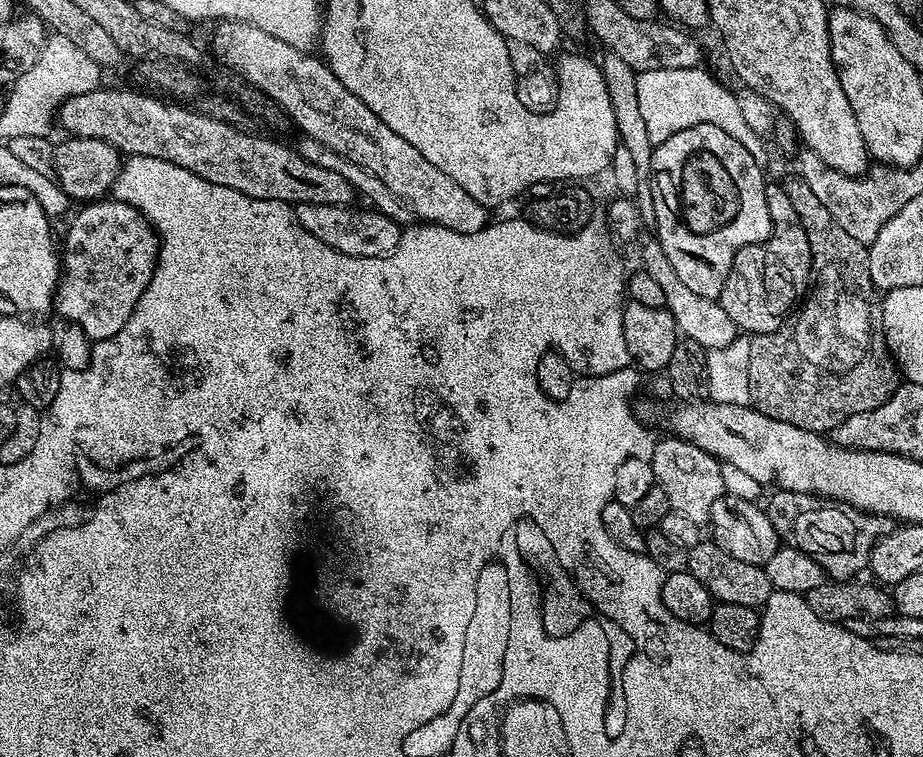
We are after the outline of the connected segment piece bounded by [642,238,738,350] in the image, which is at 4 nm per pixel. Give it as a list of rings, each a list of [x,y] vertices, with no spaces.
[[[655,238],[648,239],[644,246],[643,271],[646,271],[654,278],[654,282],[662,287],[662,294],[666,297],[665,307],[675,318],[677,331],[681,337],[698,342],[702,347],[709,350],[713,348],[725,348],[730,342],[738,338],[738,329],[733,319],[722,308],[717,299],[712,300],[695,294],[694,290],[688,289],[670,265],[670,260],[662,250],[661,244]]]

